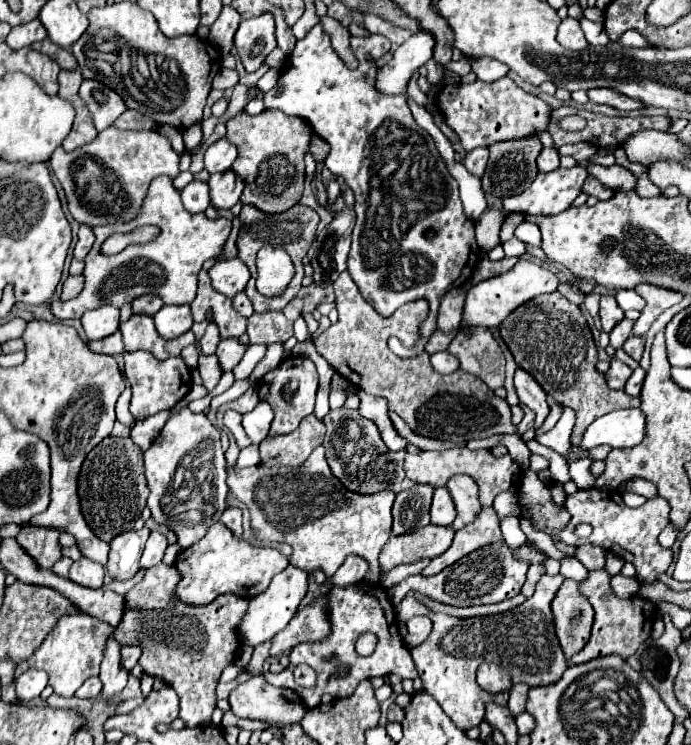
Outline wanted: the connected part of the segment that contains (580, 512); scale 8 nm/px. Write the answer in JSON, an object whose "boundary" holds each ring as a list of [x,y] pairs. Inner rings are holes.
{"boundary":[[[583,489],[577,491],[575,495],[569,495],[565,501],[567,511],[571,513],[571,521],[565,527],[565,531],[561,533],[563,543],[567,545],[601,545],[607,551],[613,551],[615,555],[623,557],[625,561],[633,563],[637,569],[637,580],[641,584],[650,584],[667,571],[667,567],[671,565],[673,553],[669,549],[663,549],[657,541],[659,533],[665,529],[667,519],[669,519],[669,503],[661,497],[649,499],[645,505],[631,509],[627,505],[623,505],[621,493],[617,489]],[[579,523],[589,523],[593,527],[593,533],[587,539],[581,539],[575,535],[575,527]]]}

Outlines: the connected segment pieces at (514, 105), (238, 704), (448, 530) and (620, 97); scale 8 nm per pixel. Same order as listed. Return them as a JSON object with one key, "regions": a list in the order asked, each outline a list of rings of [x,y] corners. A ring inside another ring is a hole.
{"regions":[[[[509,77],[495,83],[475,81],[475,83],[449,83],[441,87],[435,103],[445,117],[445,123],[455,131],[465,151],[475,147],[489,147],[491,143],[511,141],[515,137],[533,137],[547,131],[551,119],[551,107],[537,95],[525,93]]],[[[251,677],[235,687],[229,695],[229,705],[237,717],[283,725],[299,723],[307,713],[307,707],[297,693],[273,687],[263,677]]],[[[427,525],[415,533],[391,537],[379,555],[379,579],[387,573],[387,569],[393,569],[401,563],[415,563],[419,559],[433,559],[441,553],[445,553],[453,541],[453,527],[439,527],[439,525]]],[[[589,89],[589,99],[593,103],[603,103],[603,105],[611,105],[619,111],[633,111],[633,109],[643,109],[645,105],[637,103],[631,97],[625,97],[623,93],[615,91],[615,89]]]]}

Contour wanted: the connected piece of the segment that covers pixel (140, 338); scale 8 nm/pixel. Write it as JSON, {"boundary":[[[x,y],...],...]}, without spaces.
{"boundary":[[[131,315],[127,323],[121,323],[119,331],[123,333],[123,341],[125,341],[127,351],[147,349],[161,361],[169,359],[173,355],[179,355],[183,351],[183,347],[195,343],[193,331],[187,331],[181,337],[171,339],[171,341],[163,339],[157,333],[153,319],[149,315]]]}

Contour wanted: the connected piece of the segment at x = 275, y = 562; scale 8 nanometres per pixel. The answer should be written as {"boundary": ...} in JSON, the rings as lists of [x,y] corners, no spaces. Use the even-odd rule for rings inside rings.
{"boundary":[[[215,523],[201,541],[179,553],[175,567],[181,573],[177,585],[179,599],[189,605],[207,605],[223,593],[235,593],[247,599],[263,593],[273,575],[287,567],[287,559],[277,549],[251,545],[243,537],[233,535],[225,525]]]}

